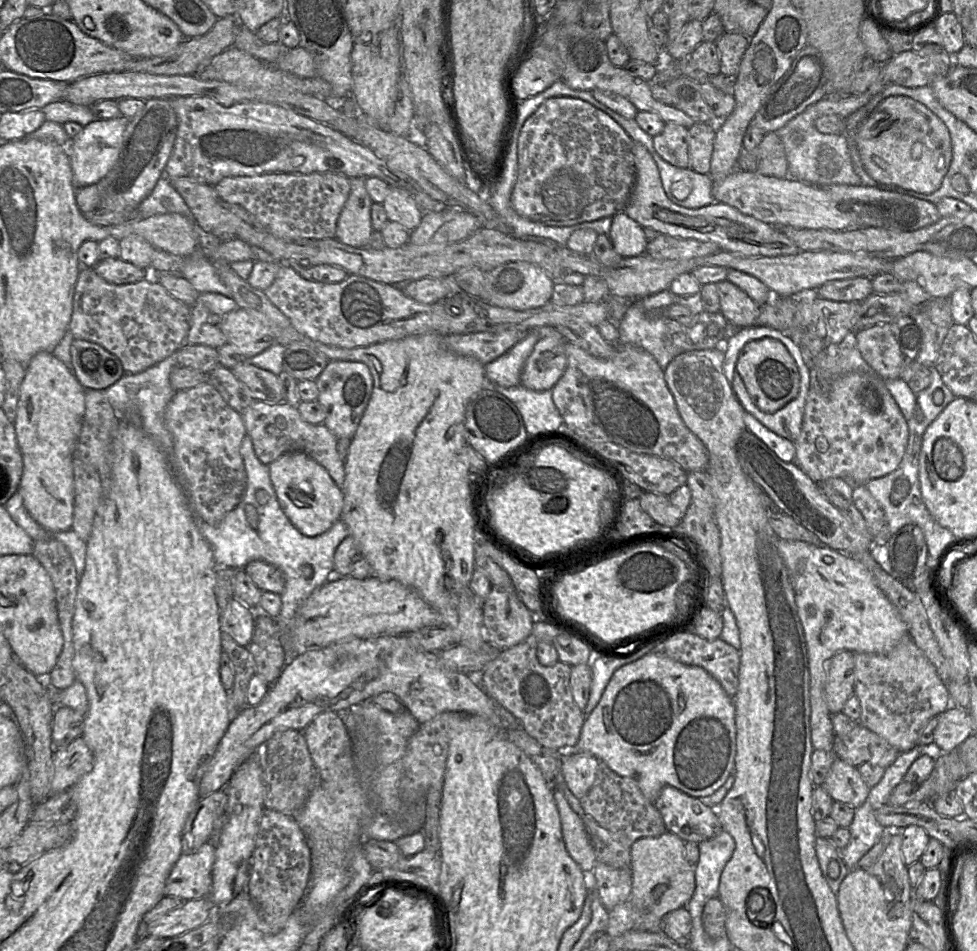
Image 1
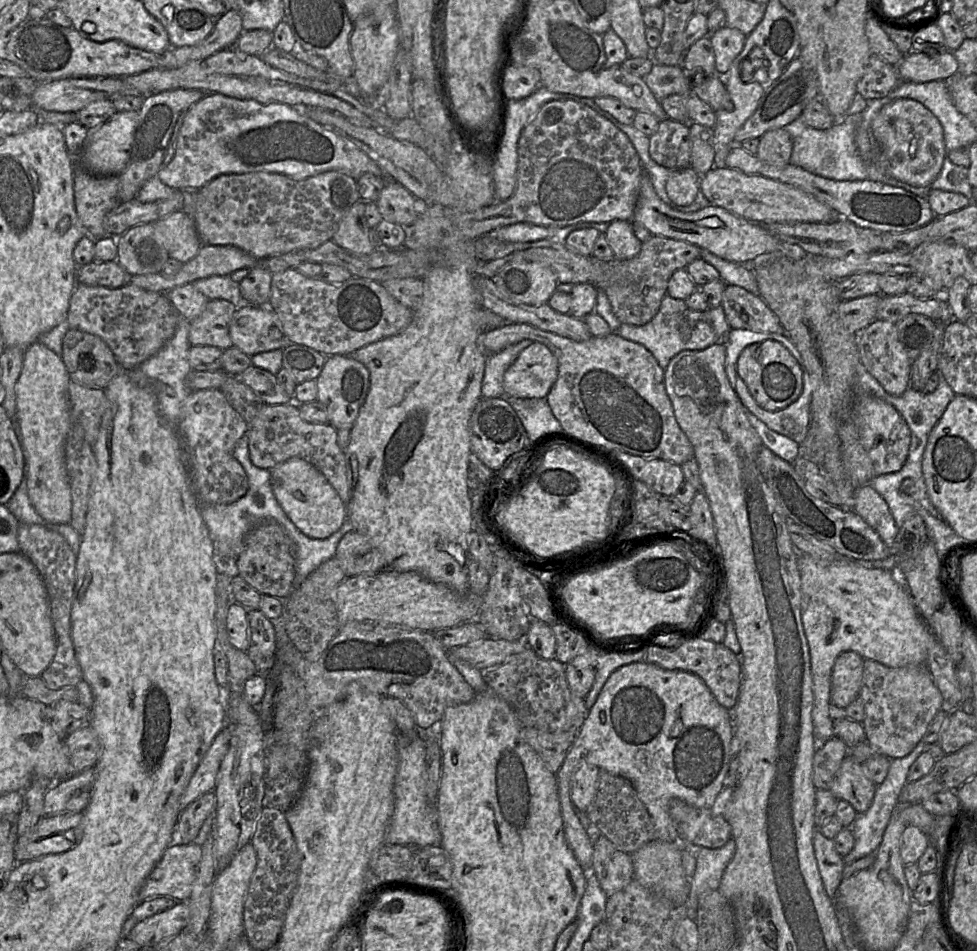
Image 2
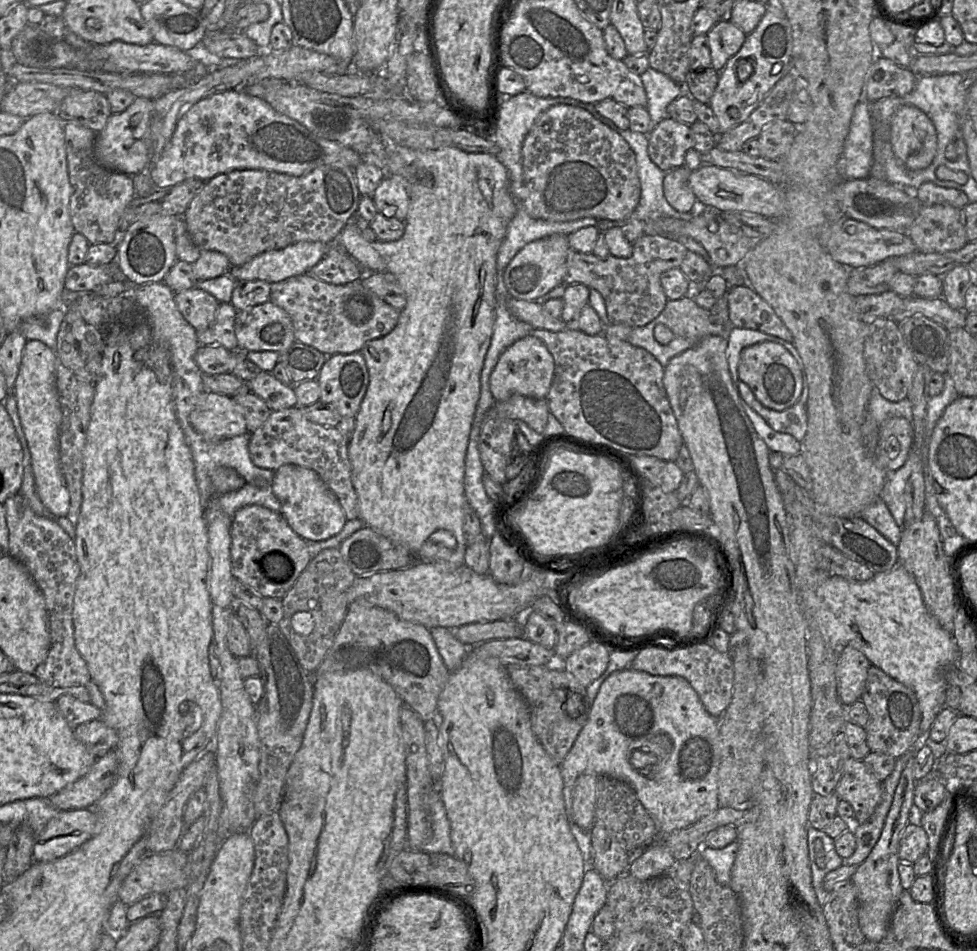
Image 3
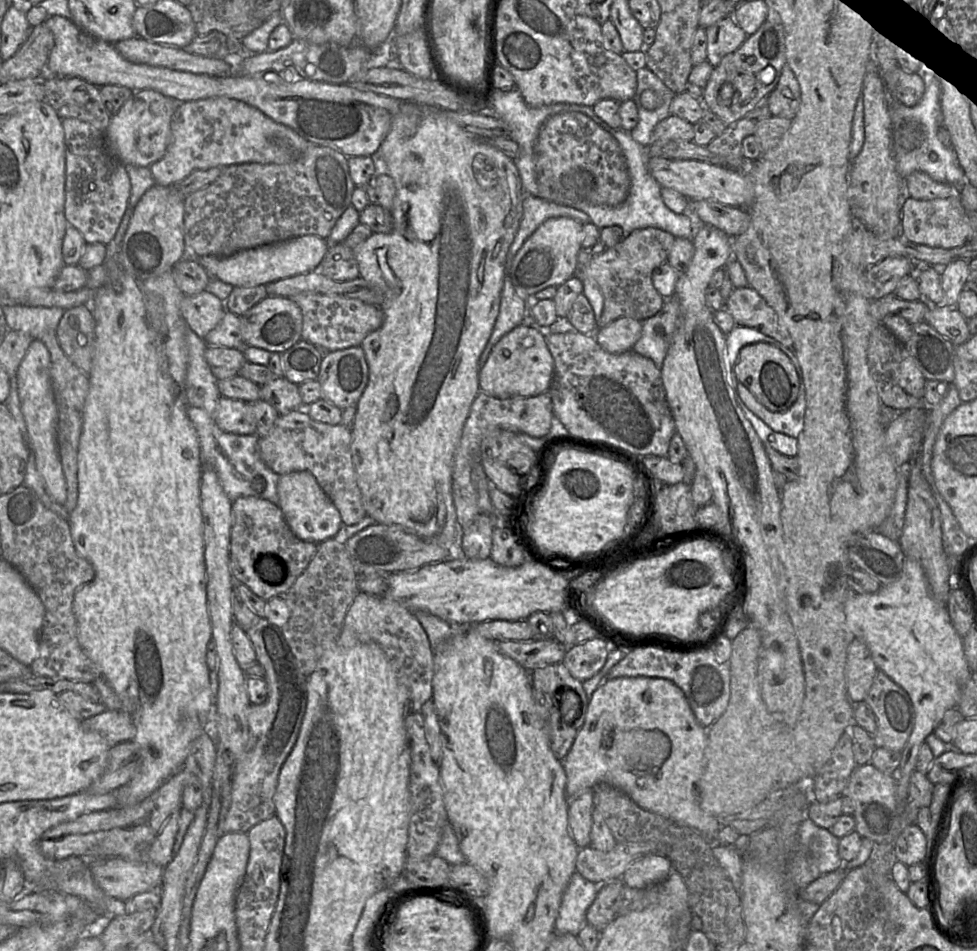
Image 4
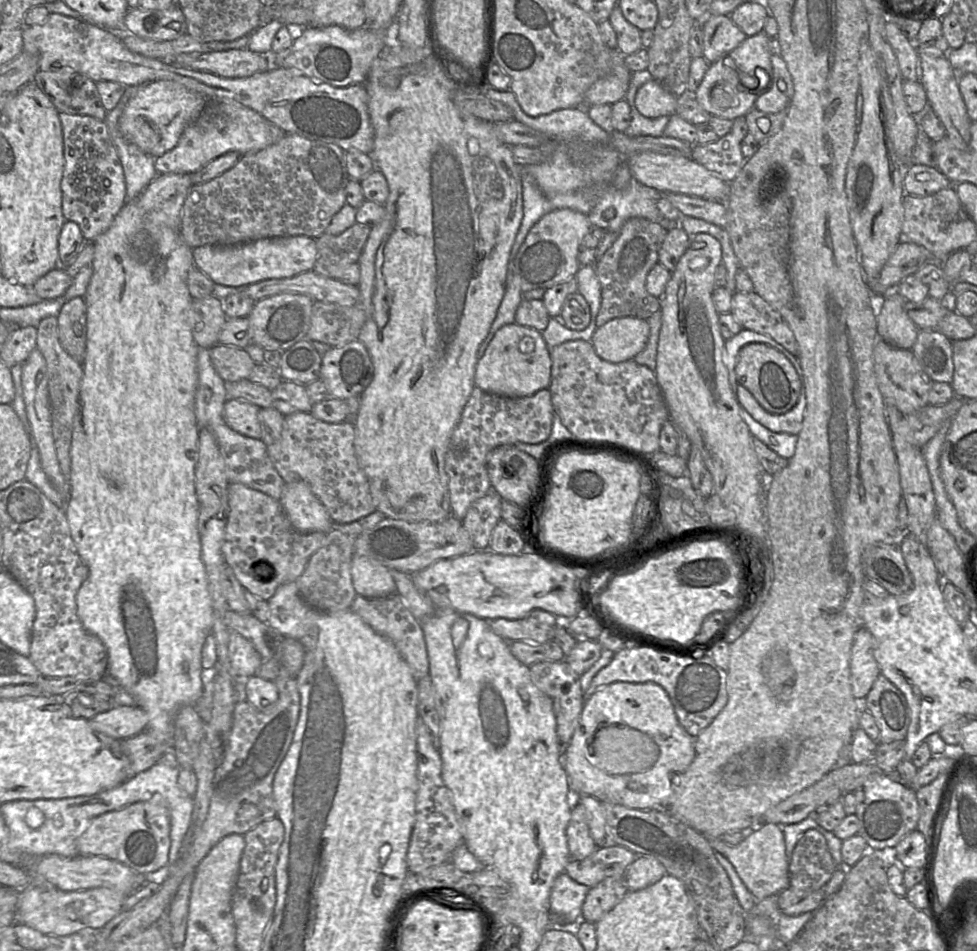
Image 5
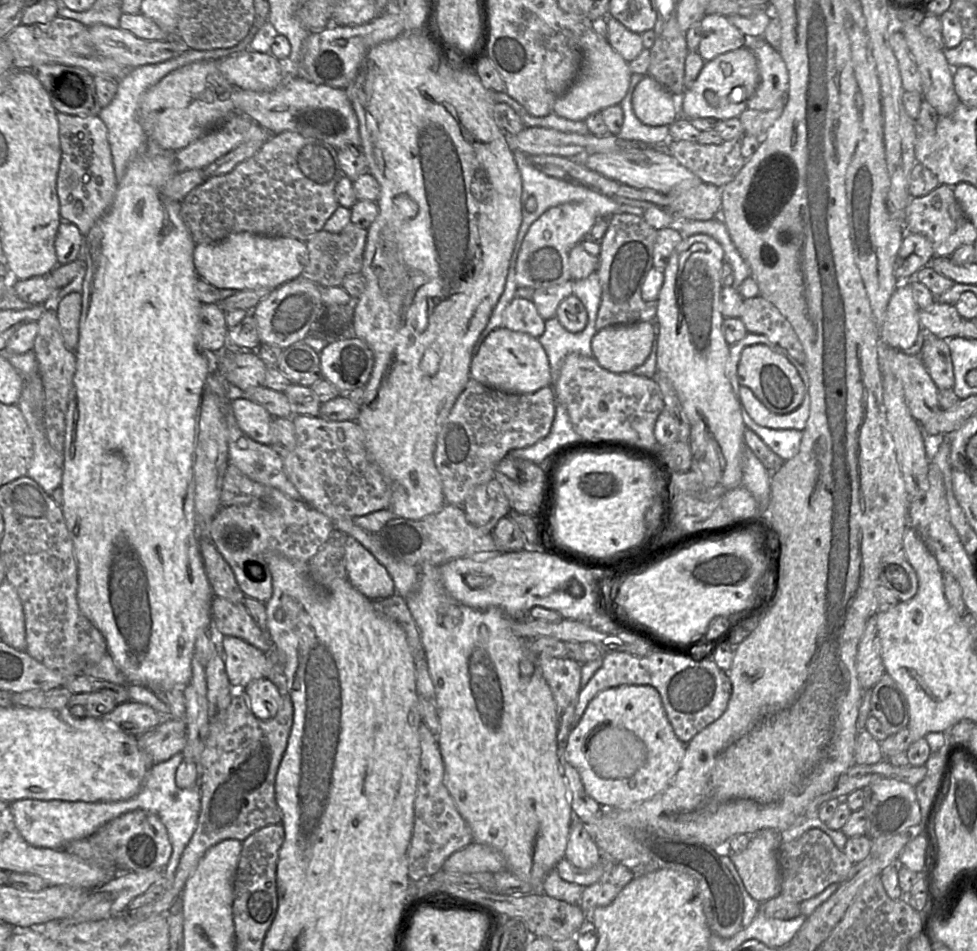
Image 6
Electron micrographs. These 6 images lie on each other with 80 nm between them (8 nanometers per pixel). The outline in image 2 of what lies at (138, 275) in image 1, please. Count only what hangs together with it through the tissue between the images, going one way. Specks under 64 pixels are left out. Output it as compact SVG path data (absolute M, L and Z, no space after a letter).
M117 260L93 261L78 268L77 283L107 288L120 288L129 283L131 276Z

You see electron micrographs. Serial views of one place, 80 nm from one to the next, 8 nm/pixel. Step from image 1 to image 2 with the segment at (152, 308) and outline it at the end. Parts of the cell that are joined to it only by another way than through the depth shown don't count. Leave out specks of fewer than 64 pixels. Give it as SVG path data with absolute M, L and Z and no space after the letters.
M77 283L67 314L70 328L100 337L124 371L134 370L158 353L174 336L181 319L167 293L145 290L129 283L120 288Z

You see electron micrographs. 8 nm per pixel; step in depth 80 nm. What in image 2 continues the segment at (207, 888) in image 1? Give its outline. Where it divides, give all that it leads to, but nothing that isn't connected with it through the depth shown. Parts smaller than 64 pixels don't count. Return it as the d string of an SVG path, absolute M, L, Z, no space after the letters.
M172 843L145 879L139 902L158 896L187 902L200 859L201 845Z

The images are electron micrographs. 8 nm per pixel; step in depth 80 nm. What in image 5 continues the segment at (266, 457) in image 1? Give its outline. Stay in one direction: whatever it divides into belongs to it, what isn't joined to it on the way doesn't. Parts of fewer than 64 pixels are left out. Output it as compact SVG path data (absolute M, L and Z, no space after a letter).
M309 412L286 415L279 439L267 446L268 455L285 483L307 482L328 511L334 525L357 521L377 511L369 483L354 449L352 421L327 423Z

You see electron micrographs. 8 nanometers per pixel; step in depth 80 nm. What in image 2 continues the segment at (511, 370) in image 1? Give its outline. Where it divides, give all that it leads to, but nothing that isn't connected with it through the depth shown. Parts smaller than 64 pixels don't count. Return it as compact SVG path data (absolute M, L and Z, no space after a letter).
M528 339L522 340L500 352L487 355L481 387L481 396L483 398L504 396L503 379L506 371L517 359L519 354L531 345L532 342Z

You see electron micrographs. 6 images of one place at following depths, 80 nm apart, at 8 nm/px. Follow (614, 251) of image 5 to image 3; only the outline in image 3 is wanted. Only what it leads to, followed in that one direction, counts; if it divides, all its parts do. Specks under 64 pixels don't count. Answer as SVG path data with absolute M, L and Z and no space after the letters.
M644 234L633 243L633 253L628 258L609 255L600 258L593 253L571 249L562 284L584 284L598 291L604 298L608 317L612 323L622 323L633 328L647 325L665 308L667 297L660 277L665 271L679 268L688 249L676 240Z

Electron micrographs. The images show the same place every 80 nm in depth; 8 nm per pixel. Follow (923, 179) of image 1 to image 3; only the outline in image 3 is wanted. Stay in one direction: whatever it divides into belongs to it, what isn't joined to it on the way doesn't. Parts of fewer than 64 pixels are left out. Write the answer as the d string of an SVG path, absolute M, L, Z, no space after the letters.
M901 106L891 120L890 142L897 161L906 169L918 171L927 168L937 153L937 132L931 119L915 106Z

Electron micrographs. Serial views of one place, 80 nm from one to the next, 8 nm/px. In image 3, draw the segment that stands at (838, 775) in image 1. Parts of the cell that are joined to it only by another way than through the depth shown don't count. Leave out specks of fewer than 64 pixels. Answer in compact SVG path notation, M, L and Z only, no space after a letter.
M850 757L844 764L834 793L853 807L854 824L863 824L872 816L881 800L882 782L863 760Z

